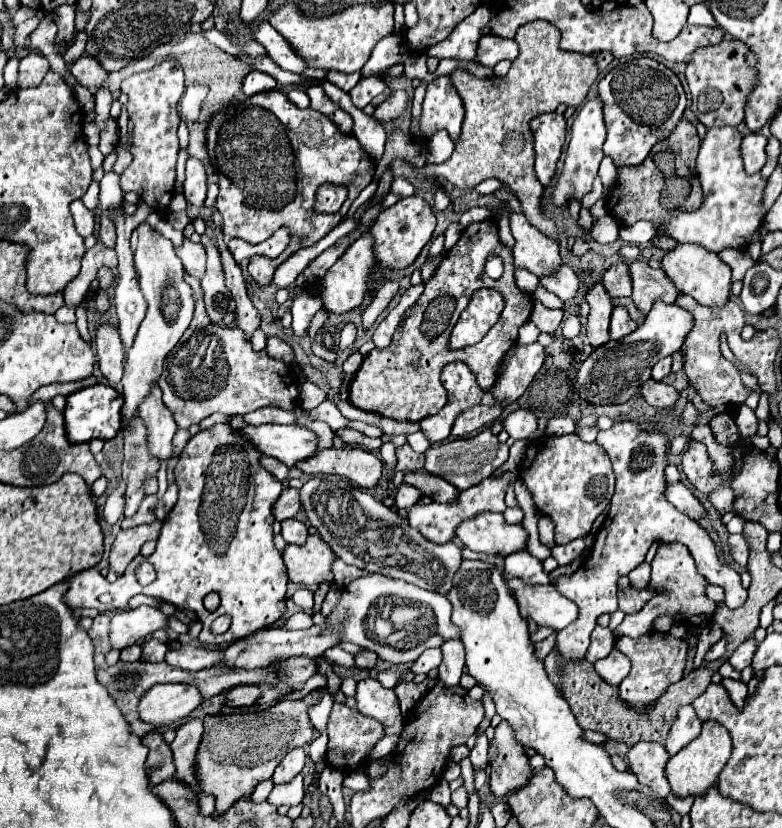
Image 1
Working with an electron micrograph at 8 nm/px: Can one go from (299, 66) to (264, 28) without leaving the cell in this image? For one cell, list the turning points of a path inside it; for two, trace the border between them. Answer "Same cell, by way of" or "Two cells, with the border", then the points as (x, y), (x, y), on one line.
Same cell, by way of (281, 59)

